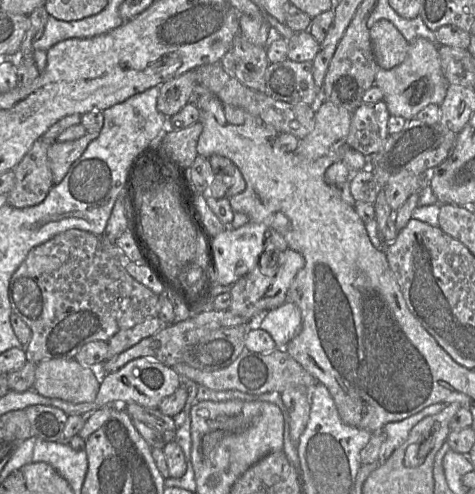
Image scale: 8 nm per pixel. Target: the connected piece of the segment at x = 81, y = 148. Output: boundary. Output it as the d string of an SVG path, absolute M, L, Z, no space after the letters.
M87 132L83 137L68 142L54 142L50 145L47 156L52 172L53 184L60 183L71 165L81 157L87 146L99 136L99 132Z

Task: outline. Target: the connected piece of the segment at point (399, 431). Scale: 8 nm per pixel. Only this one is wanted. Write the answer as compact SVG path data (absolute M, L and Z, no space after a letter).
M444 403L432 404L408 418L386 424L381 430L381 432L386 435L386 439L380 450L382 462L389 458L392 453L406 441L411 429L419 421L427 416L439 413L445 407L445 405L446 404Z

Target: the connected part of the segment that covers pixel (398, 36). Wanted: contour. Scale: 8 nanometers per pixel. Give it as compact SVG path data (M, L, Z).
M380 20L369 28L369 33L379 68L389 70L404 62L409 43L391 22Z

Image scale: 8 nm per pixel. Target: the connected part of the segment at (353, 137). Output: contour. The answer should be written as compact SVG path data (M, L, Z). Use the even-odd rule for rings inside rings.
M384 100L362 103L352 114L346 145L365 156L377 154L389 136L389 116Z

